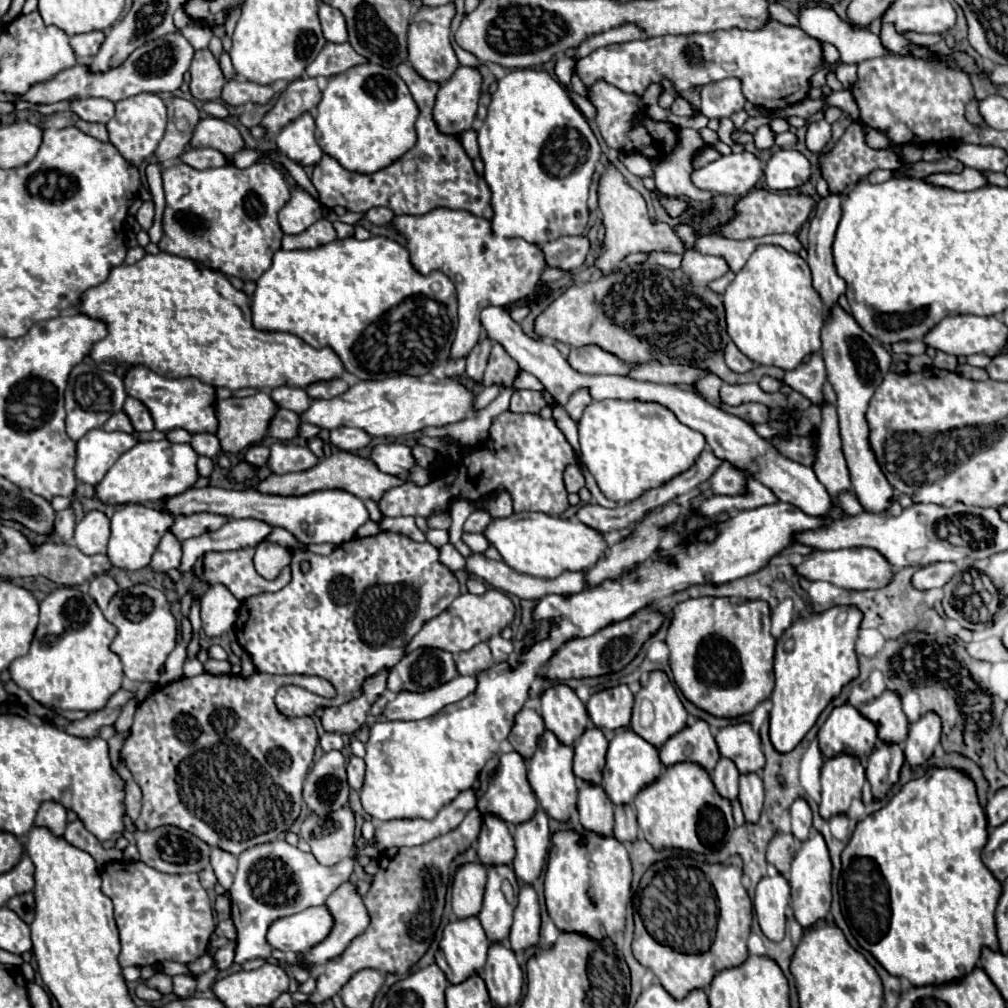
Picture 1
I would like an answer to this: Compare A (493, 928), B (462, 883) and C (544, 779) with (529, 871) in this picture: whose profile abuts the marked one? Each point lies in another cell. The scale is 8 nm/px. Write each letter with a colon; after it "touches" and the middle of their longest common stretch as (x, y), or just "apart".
A: touches (515, 874)
B: apart
C: touches (545, 810)

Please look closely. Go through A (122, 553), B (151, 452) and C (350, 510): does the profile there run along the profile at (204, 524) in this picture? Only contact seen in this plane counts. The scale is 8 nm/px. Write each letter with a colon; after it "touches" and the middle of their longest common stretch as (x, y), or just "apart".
A: touches (171, 522)
B: apart
C: touches (202, 512)

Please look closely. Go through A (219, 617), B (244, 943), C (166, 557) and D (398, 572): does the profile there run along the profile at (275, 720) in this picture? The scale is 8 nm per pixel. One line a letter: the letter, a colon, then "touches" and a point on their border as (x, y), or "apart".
A: apart
B: touches (260, 843)
C: apart
D: touches (299, 687)

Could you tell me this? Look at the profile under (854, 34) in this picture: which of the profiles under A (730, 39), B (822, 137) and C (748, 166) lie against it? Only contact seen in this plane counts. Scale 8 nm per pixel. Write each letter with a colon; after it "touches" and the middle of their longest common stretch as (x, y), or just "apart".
A: touches (808, 34)
B: apart
C: apart

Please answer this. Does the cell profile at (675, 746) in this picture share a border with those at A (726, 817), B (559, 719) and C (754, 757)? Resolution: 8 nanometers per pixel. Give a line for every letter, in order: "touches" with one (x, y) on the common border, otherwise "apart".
A: touches (690, 761)
B: apart
C: touches (716, 744)

